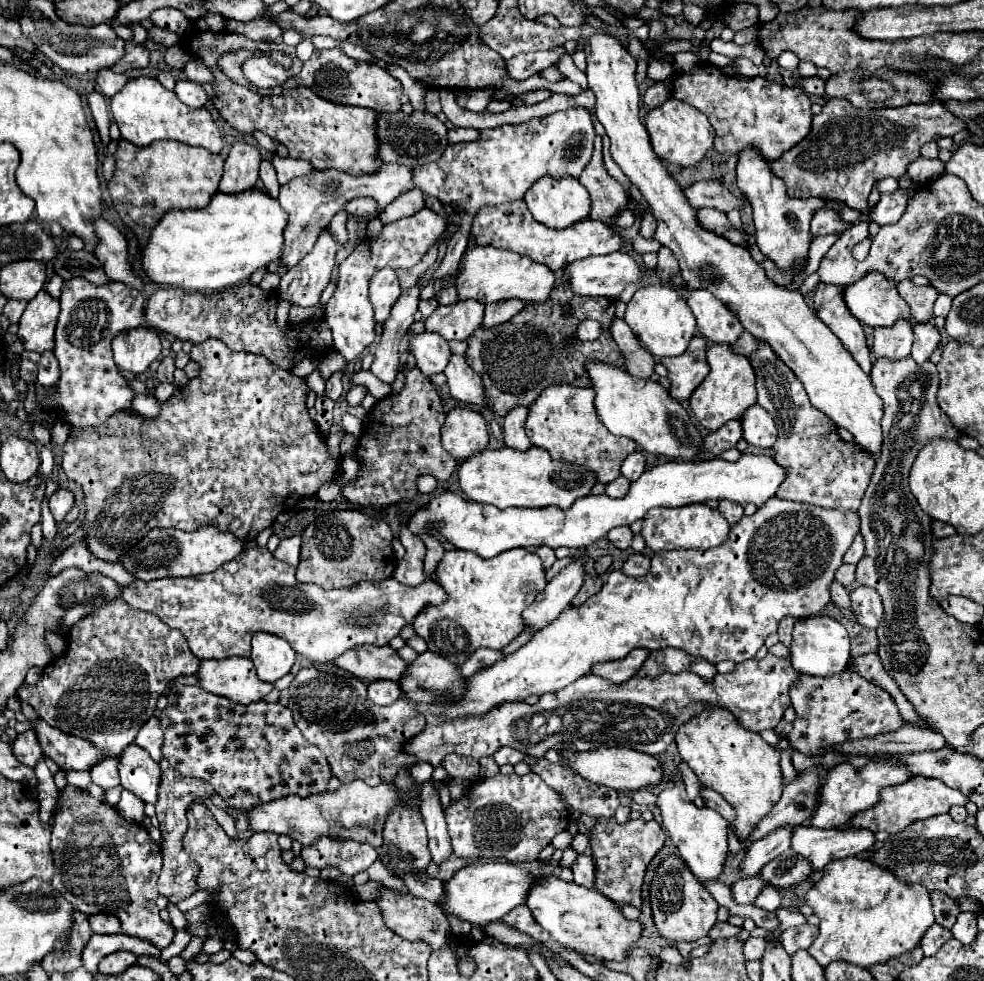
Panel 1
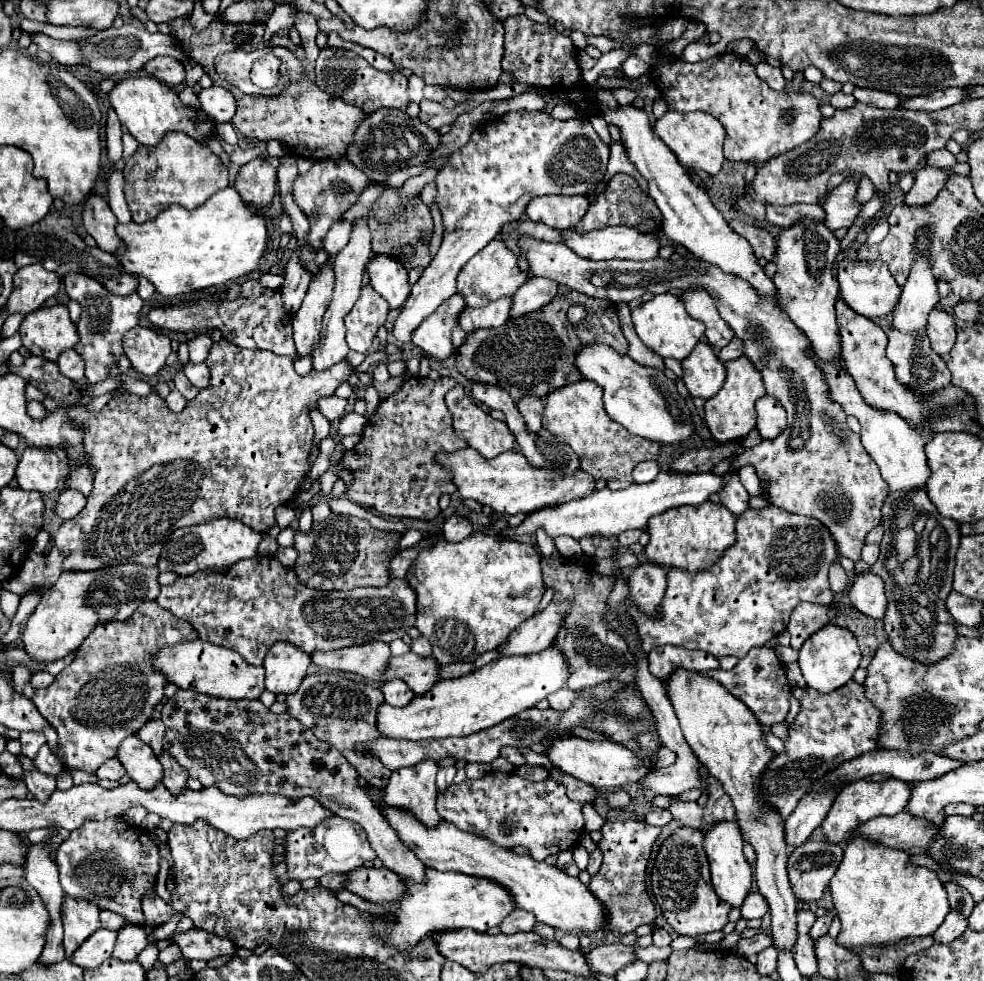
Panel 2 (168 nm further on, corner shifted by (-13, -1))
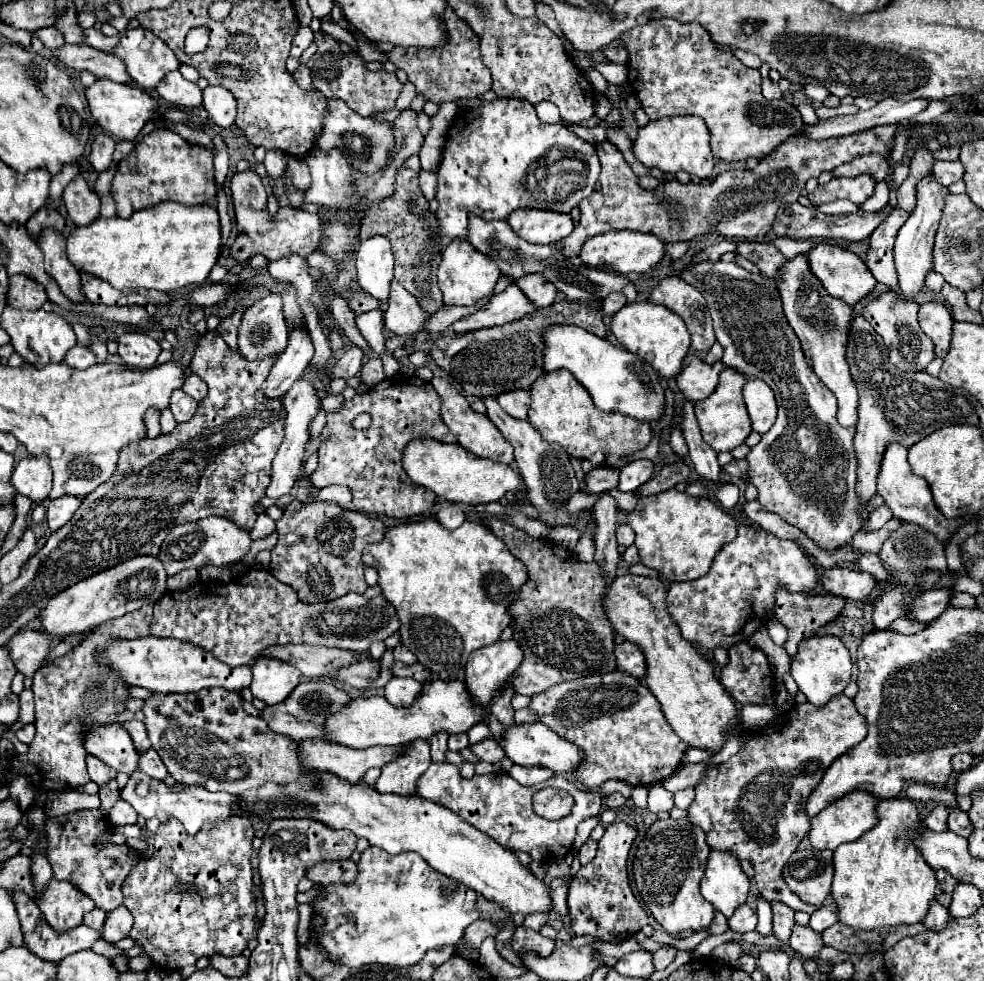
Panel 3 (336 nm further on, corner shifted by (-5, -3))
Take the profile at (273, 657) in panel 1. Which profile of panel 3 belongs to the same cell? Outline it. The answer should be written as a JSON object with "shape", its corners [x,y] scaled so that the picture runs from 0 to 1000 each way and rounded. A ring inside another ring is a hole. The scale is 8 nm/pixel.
{"shape":[[[265,670],[259,674],[257,682],[257,696],[255,696],[255,706],[269,715],[271,719],[279,719],[288,715],[306,694],[306,686],[296,680],[290,674],[275,672],[275,670]]]}

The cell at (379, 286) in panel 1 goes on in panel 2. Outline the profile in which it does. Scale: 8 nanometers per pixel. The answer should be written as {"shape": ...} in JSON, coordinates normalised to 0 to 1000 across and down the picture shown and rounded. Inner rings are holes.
{"shape":[[[379,260],[373,268],[377,293],[395,309],[397,315],[408,313],[416,303],[414,274],[397,260]]]}

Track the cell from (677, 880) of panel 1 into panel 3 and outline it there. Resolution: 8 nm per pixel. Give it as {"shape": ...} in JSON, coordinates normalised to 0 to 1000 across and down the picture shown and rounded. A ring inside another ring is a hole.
{"shape":[[[670,835],[662,841],[658,851],[647,859],[643,876],[643,892],[649,910],[653,908],[653,918],[666,935],[666,939],[682,953],[704,947],[718,947],[725,939],[727,927],[714,916],[710,908],[712,894],[716,890],[716,878],[721,872],[721,861],[716,859],[714,847],[694,835]]]}

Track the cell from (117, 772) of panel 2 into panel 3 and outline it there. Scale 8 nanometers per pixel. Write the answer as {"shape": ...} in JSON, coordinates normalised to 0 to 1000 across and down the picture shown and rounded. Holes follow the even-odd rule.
{"shape":[[[95,770],[88,772],[88,786],[90,786],[92,796],[97,796],[99,800],[105,800],[105,798],[117,794],[117,790],[119,790],[119,786],[115,782],[109,782],[105,776],[101,776]]]}

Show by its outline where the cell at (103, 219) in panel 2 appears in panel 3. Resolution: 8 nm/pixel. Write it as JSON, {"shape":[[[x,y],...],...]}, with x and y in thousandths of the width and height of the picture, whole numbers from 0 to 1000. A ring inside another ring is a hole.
{"shape":[[[80,178],[76,180],[68,191],[64,199],[70,223],[80,229],[88,231],[92,229],[103,217],[101,217],[101,199],[90,193],[86,182]]]}

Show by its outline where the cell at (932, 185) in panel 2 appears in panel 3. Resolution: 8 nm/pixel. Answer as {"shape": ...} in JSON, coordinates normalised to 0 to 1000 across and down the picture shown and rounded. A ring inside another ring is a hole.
{"shape":[[[952,164],[948,174],[946,174],[948,182],[954,187],[954,189],[960,189],[964,191],[968,185],[975,185],[979,180],[979,168],[975,164]]]}

